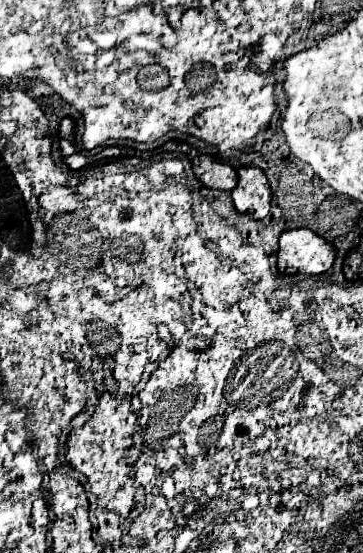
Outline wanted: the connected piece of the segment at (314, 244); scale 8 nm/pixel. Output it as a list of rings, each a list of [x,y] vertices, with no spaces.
[[[304,227],[282,231],[278,245],[278,271],[294,267],[298,273],[320,275],[332,267],[336,255],[328,241]]]

